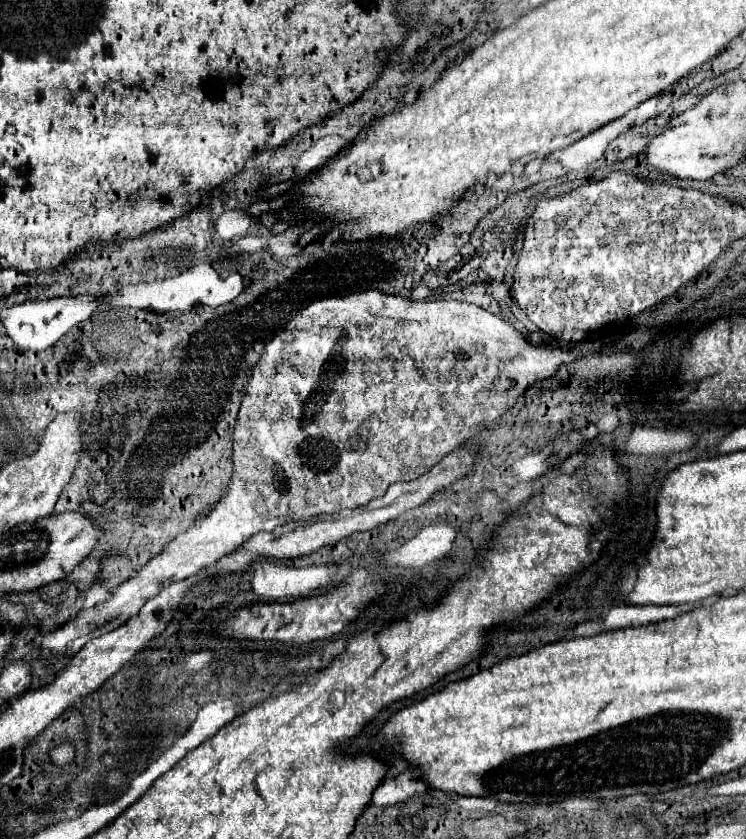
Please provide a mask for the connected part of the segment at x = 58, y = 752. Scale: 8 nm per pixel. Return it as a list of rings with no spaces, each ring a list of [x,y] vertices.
[[[68,743],[56,747],[56,749],[52,751],[52,759],[54,759],[54,763],[58,763],[58,765],[66,765],[66,763],[70,763],[70,761],[74,759],[74,747],[68,745]]]

